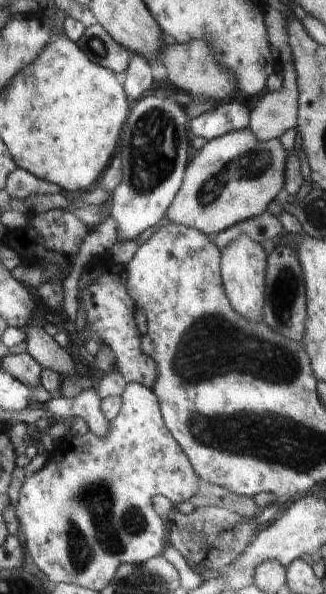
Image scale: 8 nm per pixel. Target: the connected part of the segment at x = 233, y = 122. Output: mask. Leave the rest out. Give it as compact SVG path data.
M240 99L224 101L212 111L194 117L191 123L193 135L204 137L206 141L246 127L249 127L248 109Z

